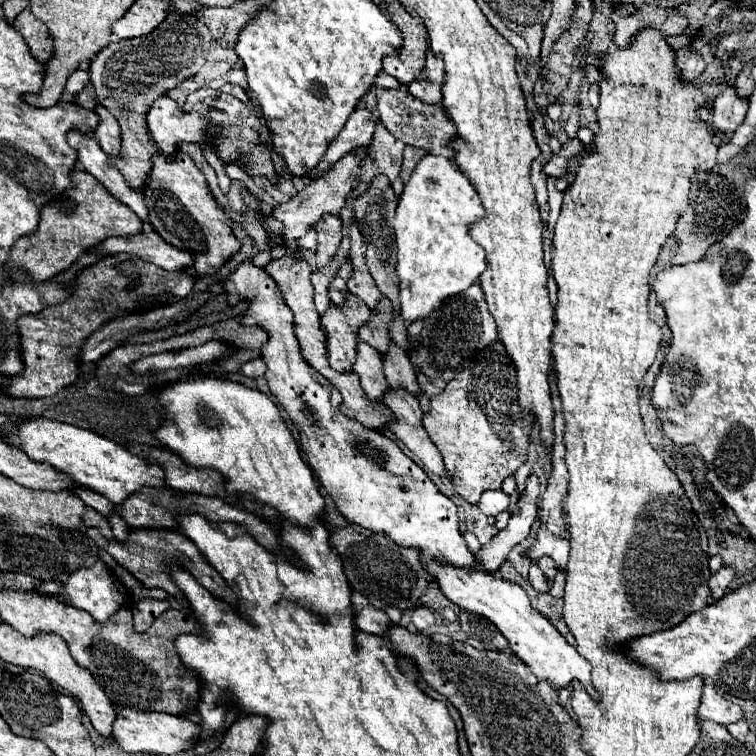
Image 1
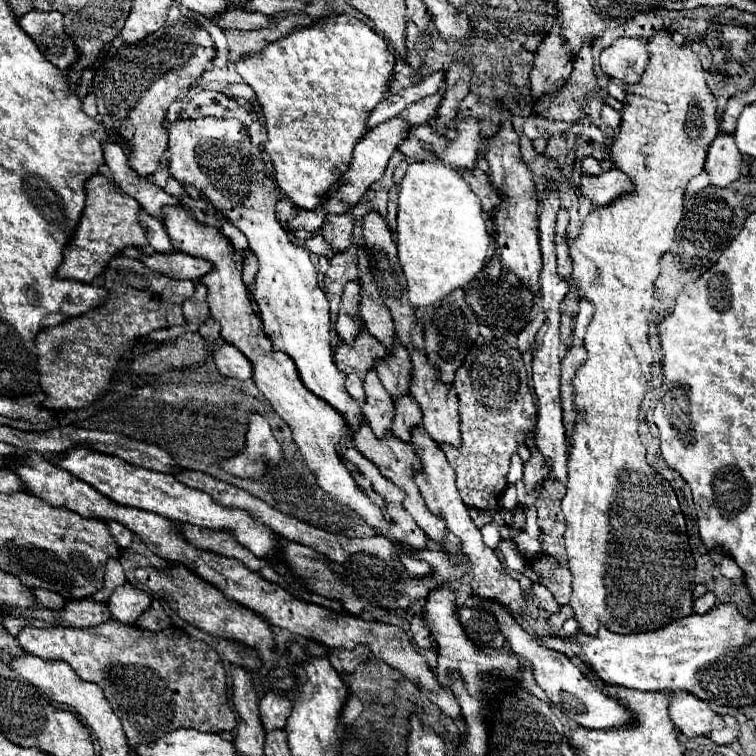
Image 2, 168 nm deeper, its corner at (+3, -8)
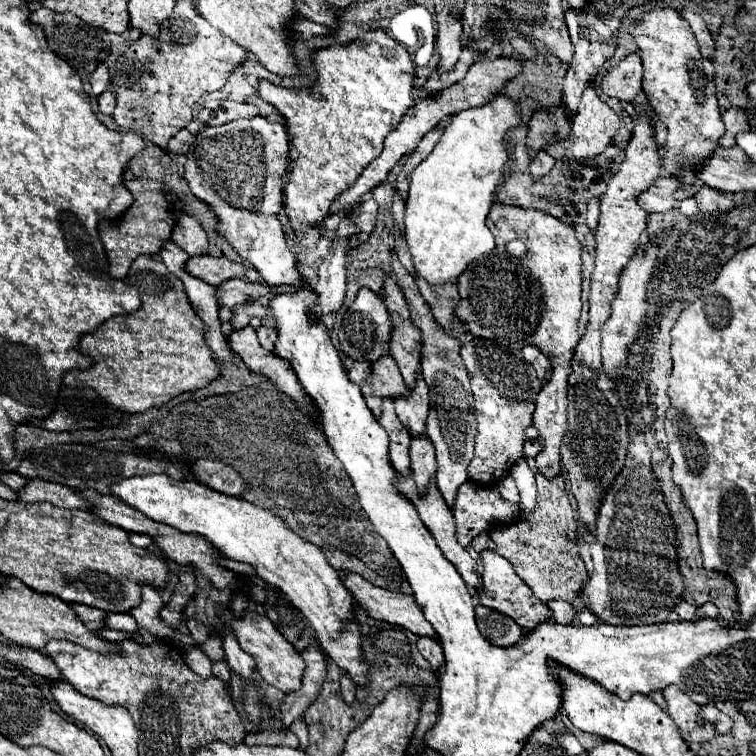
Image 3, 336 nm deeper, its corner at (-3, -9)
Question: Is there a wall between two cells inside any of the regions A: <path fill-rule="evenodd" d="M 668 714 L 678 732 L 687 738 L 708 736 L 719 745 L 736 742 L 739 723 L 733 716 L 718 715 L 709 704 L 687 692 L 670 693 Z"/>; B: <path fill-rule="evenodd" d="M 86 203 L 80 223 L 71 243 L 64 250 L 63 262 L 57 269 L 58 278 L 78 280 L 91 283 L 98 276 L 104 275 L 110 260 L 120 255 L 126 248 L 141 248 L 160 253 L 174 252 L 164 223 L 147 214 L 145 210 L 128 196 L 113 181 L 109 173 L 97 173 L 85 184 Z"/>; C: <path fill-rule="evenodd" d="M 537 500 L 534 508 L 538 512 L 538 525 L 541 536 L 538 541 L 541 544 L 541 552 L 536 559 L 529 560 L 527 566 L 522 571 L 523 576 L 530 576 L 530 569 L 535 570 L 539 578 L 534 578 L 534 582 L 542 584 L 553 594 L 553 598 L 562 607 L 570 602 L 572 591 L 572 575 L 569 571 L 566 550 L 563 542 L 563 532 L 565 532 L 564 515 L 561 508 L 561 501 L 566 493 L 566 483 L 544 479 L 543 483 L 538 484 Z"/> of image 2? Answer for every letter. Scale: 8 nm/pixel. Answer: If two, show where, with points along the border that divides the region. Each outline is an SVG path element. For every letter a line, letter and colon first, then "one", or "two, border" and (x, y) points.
A: two, border (722, 715), (721, 719), (724, 726), (713, 729), (708, 735)
B: two, border (141, 208), (139, 222), (145, 229), (148, 247)
C: one

